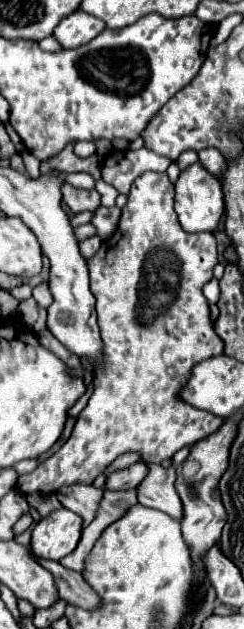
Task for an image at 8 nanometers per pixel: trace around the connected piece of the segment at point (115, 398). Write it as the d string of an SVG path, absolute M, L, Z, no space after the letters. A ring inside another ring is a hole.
M146 172L142 174L134 184L132 184L132 190L128 194L128 202L126 206L122 208L122 216L120 216L120 224L116 228L116 232L102 242L102 248L88 260L88 268L90 268L90 290L96 298L96 314L98 314L98 326L100 326L100 336L102 336L102 358L100 360L86 360L82 358L82 368L92 372L94 376L94 390L92 390L92 396L86 404L86 408L78 414L76 418L76 424L74 424L74 430L72 430L72 436L68 438L68 442L56 452L50 456L50 460L46 462L40 462L40 466L30 472L30 474L24 474L18 478L18 484L16 488L22 492L22 494L36 494L36 492L42 492L42 494L52 494L56 492L58 488L62 486L72 486L72 484L94 484L96 476L100 476L106 466L110 462L114 462L118 456L122 454L128 454L128 452L136 452L142 456L144 462L148 464L160 464L164 458L172 458L180 448L188 446L188 444L194 444L210 434L214 434L222 424L224 420L220 416L214 416L210 412L204 412L204 410L198 410L198 408L192 408L192 404L184 402L180 398L180 390L184 388L186 380L190 380L192 376L192 368L202 362L202 360L208 360L212 356L218 356L222 354L222 340L220 336L214 332L212 328L212 320L210 320L210 310L208 310L208 300L206 296L202 294L202 286L204 282L208 282L212 278L212 268L216 266L218 262L218 252L216 252L216 238L214 234L208 234L208 232L202 232L198 236L190 236L188 232L182 232L180 224L178 224L178 218L176 218L176 212L174 212L174 184L168 180L168 176L164 172Z

